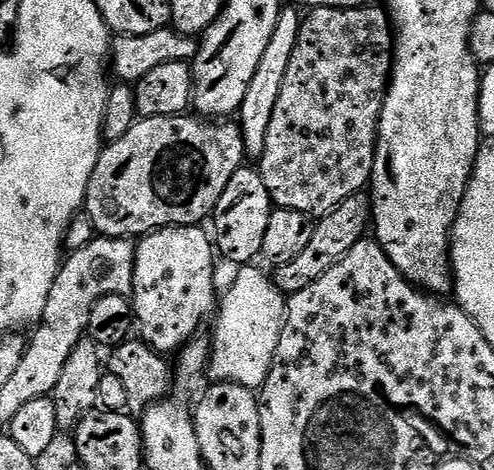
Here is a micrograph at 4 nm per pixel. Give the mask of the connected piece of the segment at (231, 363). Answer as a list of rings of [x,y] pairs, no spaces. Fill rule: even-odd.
[[[254,266],[239,267],[226,297],[223,300],[221,297],[216,312],[218,321],[214,324],[214,336],[210,340],[208,376],[214,382],[258,390],[268,378],[268,370],[274,361],[282,322],[286,319],[287,297],[267,273],[265,276],[256,269]]]

